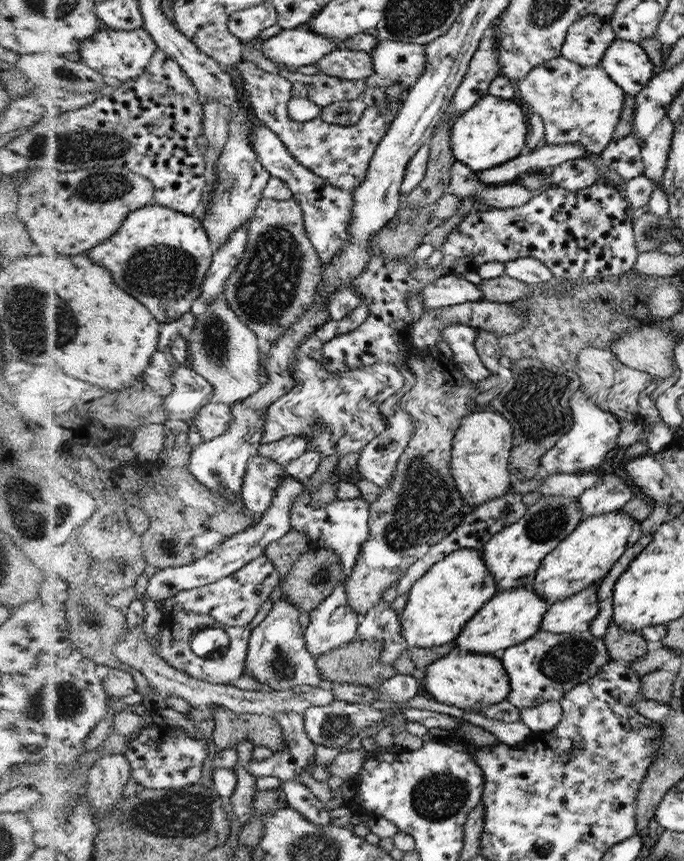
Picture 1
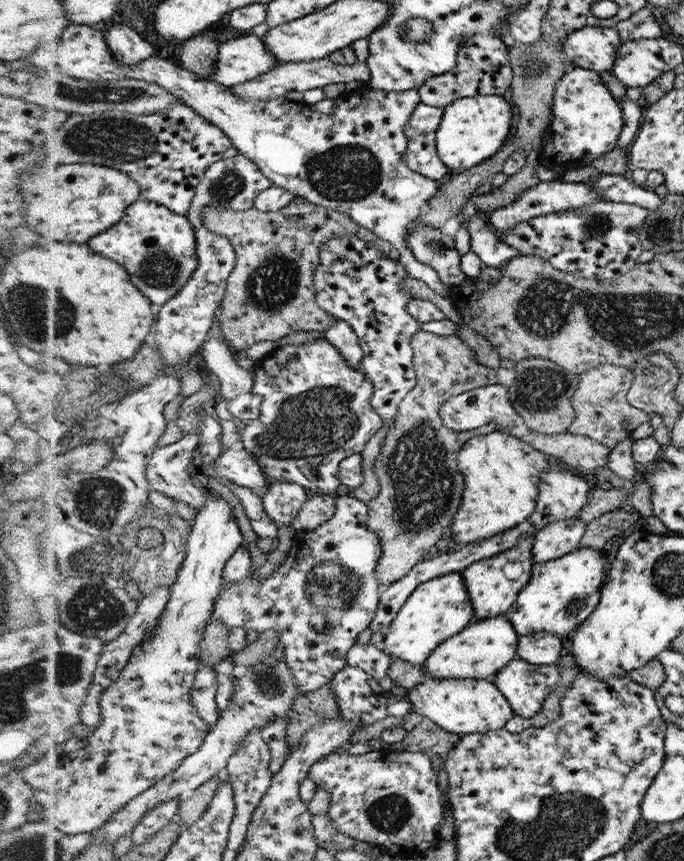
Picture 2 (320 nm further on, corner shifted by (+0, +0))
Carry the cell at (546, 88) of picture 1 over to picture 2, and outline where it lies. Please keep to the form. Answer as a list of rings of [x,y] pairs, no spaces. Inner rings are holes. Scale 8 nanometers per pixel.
[[[570,67],[556,83],[552,102],[551,123],[543,135],[544,163],[552,158],[558,167],[564,162],[572,162],[574,167],[580,168],[617,147],[616,140],[625,126],[624,110],[598,72],[584,67]]]

